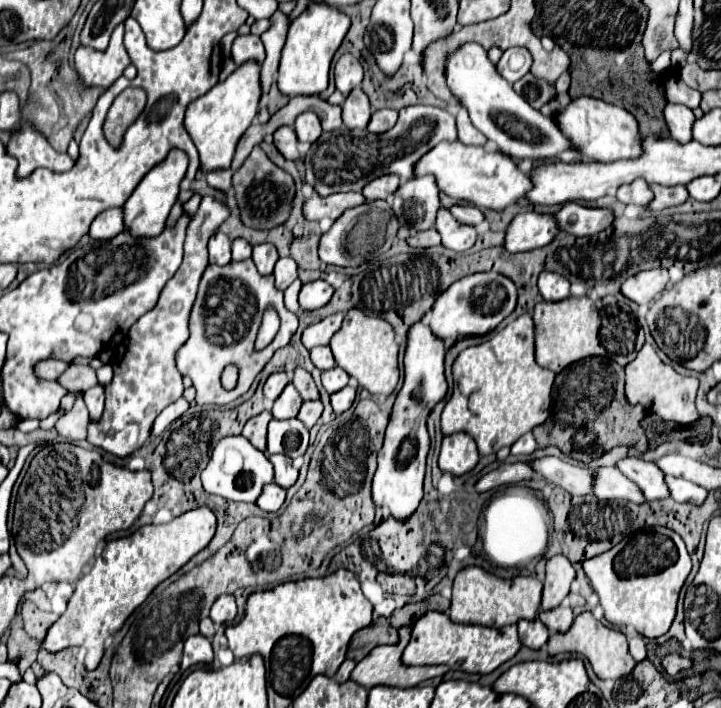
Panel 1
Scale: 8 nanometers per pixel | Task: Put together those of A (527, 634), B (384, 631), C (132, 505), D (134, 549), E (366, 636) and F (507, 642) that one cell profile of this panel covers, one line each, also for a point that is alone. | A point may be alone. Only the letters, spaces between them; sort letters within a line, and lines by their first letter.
A
B E
C
D
F

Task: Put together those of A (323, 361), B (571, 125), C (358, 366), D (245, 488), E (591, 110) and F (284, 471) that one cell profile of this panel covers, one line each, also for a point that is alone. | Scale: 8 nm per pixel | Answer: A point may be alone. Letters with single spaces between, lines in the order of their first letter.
A
B E
C
D
F

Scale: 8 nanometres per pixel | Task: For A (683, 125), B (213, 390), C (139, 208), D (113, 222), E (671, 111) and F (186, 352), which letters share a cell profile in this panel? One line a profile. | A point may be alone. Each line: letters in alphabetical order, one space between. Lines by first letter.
A E
B F
C
D

